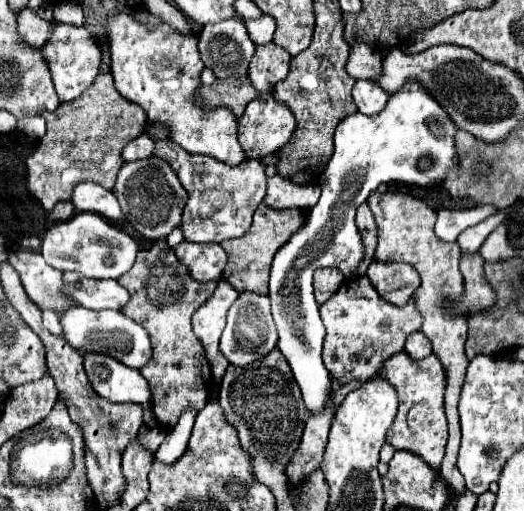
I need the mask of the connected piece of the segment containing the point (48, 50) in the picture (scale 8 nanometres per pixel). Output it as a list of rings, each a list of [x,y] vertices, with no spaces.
[[[55,23],[51,37],[45,41],[41,49],[41,55],[51,71],[59,101],[77,99],[93,83],[101,65],[101,49],[85,27],[69,27],[69,25]]]

